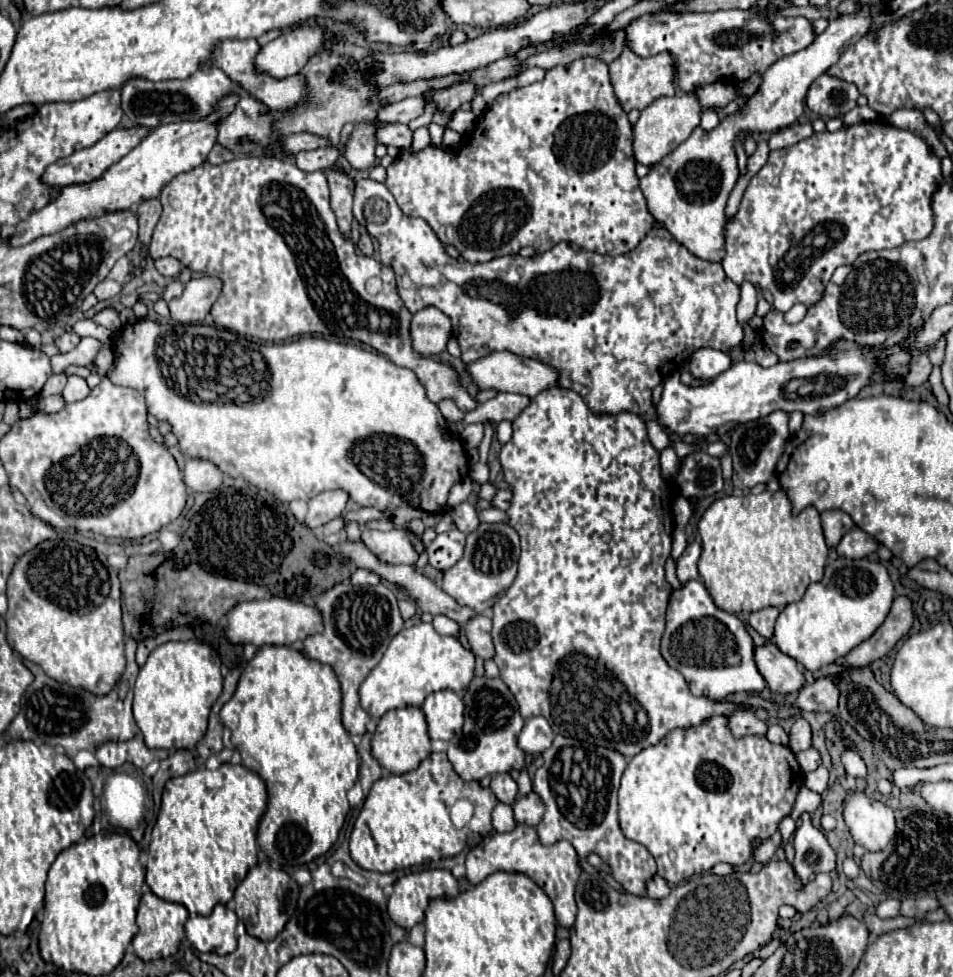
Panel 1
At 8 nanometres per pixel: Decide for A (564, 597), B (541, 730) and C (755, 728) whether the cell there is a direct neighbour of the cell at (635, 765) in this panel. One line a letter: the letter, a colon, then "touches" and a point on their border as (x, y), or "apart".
A: touches (678, 728)
B: apart
C: touches (742, 736)

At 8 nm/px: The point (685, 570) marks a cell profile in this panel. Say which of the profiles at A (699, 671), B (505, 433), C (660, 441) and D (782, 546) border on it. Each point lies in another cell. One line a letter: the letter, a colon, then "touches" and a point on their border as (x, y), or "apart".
A: touches (692, 580)
B: apart
C: apart
D: touches (699, 559)

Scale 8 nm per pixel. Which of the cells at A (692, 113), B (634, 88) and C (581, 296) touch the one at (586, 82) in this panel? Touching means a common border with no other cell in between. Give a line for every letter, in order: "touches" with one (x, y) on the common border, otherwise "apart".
A: touches (632, 144)
B: touches (613, 91)
C: touches (594, 250)

